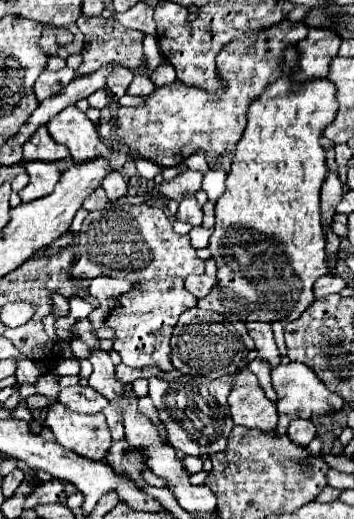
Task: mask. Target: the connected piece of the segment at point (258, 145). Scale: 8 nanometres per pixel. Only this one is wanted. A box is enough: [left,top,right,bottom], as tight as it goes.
[199,45,337,321]

